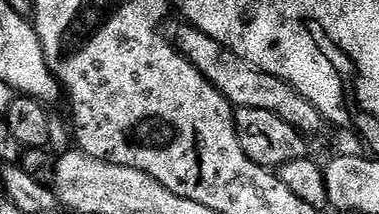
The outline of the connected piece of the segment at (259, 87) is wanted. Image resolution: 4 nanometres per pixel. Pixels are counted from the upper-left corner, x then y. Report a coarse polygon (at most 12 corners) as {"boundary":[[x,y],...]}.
{"boundary":[[189,25],[174,46],[235,109],[265,109],[307,137],[320,109]]}

